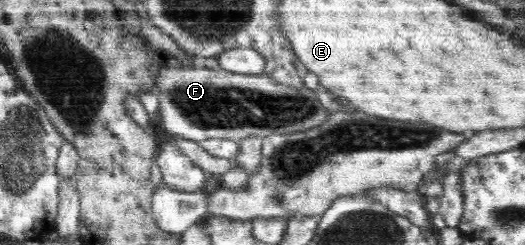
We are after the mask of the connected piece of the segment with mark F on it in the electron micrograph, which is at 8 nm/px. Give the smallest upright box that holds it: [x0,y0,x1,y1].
[154,65,330,142]

